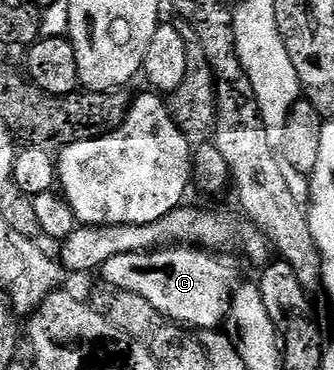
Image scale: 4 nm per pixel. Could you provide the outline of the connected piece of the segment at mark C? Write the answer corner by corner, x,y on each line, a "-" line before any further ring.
168,246
157,248
153,252
117,254
117,258
109,258
109,262
103,264
101,280
102,283
112,284
121,290
141,294
141,298
145,298
153,310
180,326
191,330
219,328
229,315
230,299
240,277
238,278
238,262
231,256
218,256
217,253
218,251
204,250
198,246

